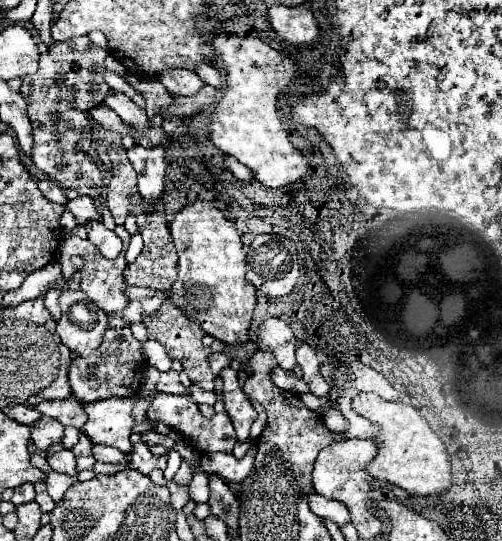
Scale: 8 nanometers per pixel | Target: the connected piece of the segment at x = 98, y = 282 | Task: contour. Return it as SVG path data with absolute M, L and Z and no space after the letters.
M116 225L116 235L122 239L124 243L124 249L122 253L116 257L116 259L104 259L104 255L100 255L100 251L96 251L96 247L92 247L92 243L88 243L88 239L80 239L72 233L64 235L62 241L60 241L60 249L58 249L58 261L62 265L62 273L64 277L70 277L74 273L74 267L70 265L70 257L72 255L82 255L86 259L86 265L84 265L84 271L82 271L82 285L80 289L100 307L104 309L106 313L116 313L120 309L124 309L130 299L126 297L126 283L124 283L124 269L126 269L126 245L128 245L128 239L130 239L130 233L126 231L124 225Z

